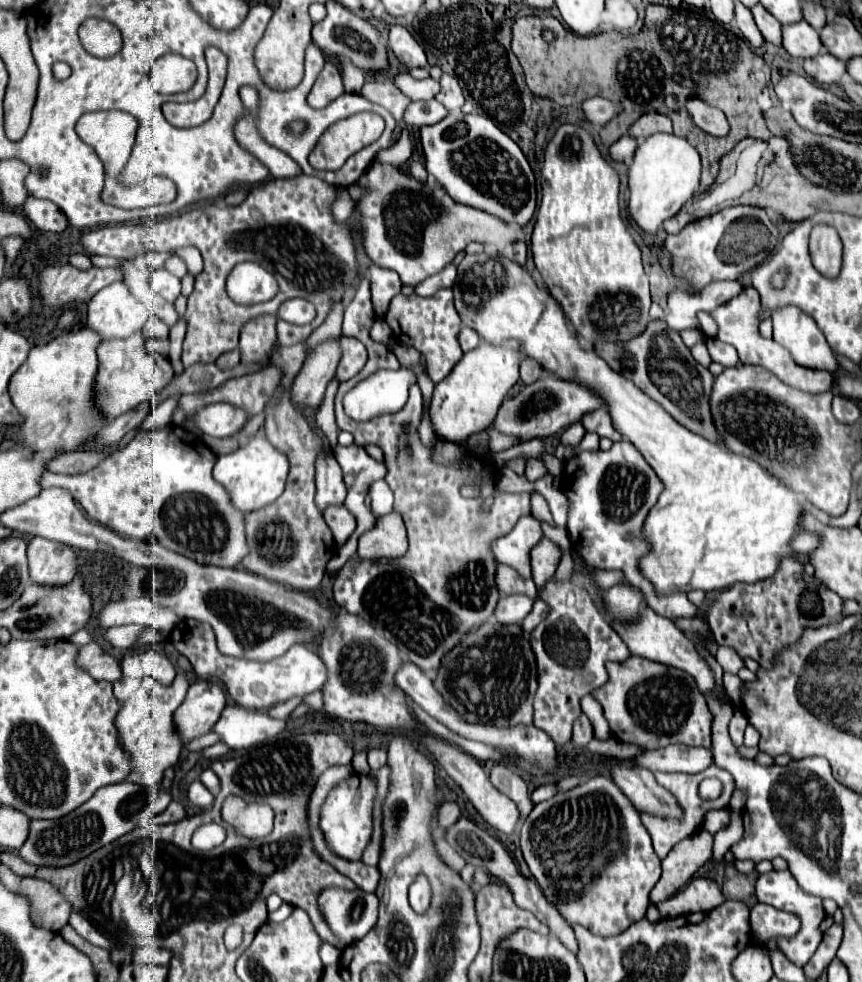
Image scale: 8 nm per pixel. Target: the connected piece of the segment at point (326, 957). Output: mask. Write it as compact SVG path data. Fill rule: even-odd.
M322 940L322 944L320 944L320 958L322 958L322 962L338 962L340 952L334 950L332 944L328 944L328 942Z

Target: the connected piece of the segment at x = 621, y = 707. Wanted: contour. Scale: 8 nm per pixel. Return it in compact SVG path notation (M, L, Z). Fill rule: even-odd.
M630 656L622 664L610 662L606 664L606 670L608 682L602 688L596 688L592 696L602 704L610 730L620 742L636 744L646 750L668 744L710 748L712 714L692 676L640 656Z

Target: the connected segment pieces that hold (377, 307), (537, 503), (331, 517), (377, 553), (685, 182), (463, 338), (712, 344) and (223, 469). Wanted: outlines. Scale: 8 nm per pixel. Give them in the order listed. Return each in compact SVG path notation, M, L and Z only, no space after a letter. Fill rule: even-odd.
M376 264L370 266L370 282L372 282L372 304L374 304L374 312L378 318L382 318L386 314L386 308L390 304L390 300L400 294L402 290L402 282L398 278L396 272L392 270L384 270Z
M534 492L531 497L532 516L541 522L546 522L551 526L555 526L550 510L546 508L546 500L542 496L538 496L538 492Z
M346 506L326 508L324 520L332 533L353 533L356 529L356 518L348 512Z
M398 512L376 518L376 526L364 532L358 540L358 558L376 560L376 558L402 558L408 550L406 528Z
M654 134L654 136L646 138L644 142L638 144L636 154L634 154L634 162L628 168L628 186L630 186L628 210L630 210L630 218L644 232L656 234L658 228L662 226L662 222L672 218L684 206L684 202L692 198L692 194L698 188L698 182L700 182L700 156L698 156L694 146L690 146L684 138L678 138L674 134Z
M466 326L460 330L458 338L460 338L460 346L464 352L470 352L480 344L480 336L472 328L466 328Z
M708 338L706 346L708 346L708 352L710 352L712 360L720 362L722 366L736 366L740 362L736 348L732 348L730 344L724 344L724 342L716 340L716 338Z
M256 434L254 438L248 440L246 446L238 448L232 454L218 456L218 462L214 466L214 480L228 490L232 504L242 512L252 512L272 504L284 492L286 476L288 476L288 458L282 452L278 452L266 440L264 434Z

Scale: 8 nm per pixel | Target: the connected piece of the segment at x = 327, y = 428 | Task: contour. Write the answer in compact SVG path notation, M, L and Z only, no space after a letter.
M332 380L332 382L328 384L324 402L322 402L322 406L320 406L320 410L318 410L318 416L316 416L318 426L322 428L322 434L326 436L328 444L330 444L332 448L338 444L336 438L338 438L338 432L340 432L338 426L336 426L336 418L334 418L334 396L336 396L336 390L338 390L338 382Z

